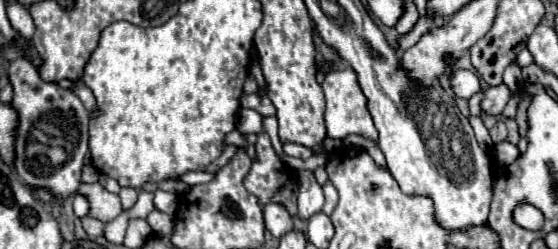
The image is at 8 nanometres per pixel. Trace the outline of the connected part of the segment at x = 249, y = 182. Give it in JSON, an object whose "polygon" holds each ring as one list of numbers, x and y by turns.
{"polygon":[[266,131,258,133,256,153,258,159,252,163,252,169,244,179,246,189,258,197,260,205,278,201,288,209,288,213,296,213,296,177,274,153]]}

